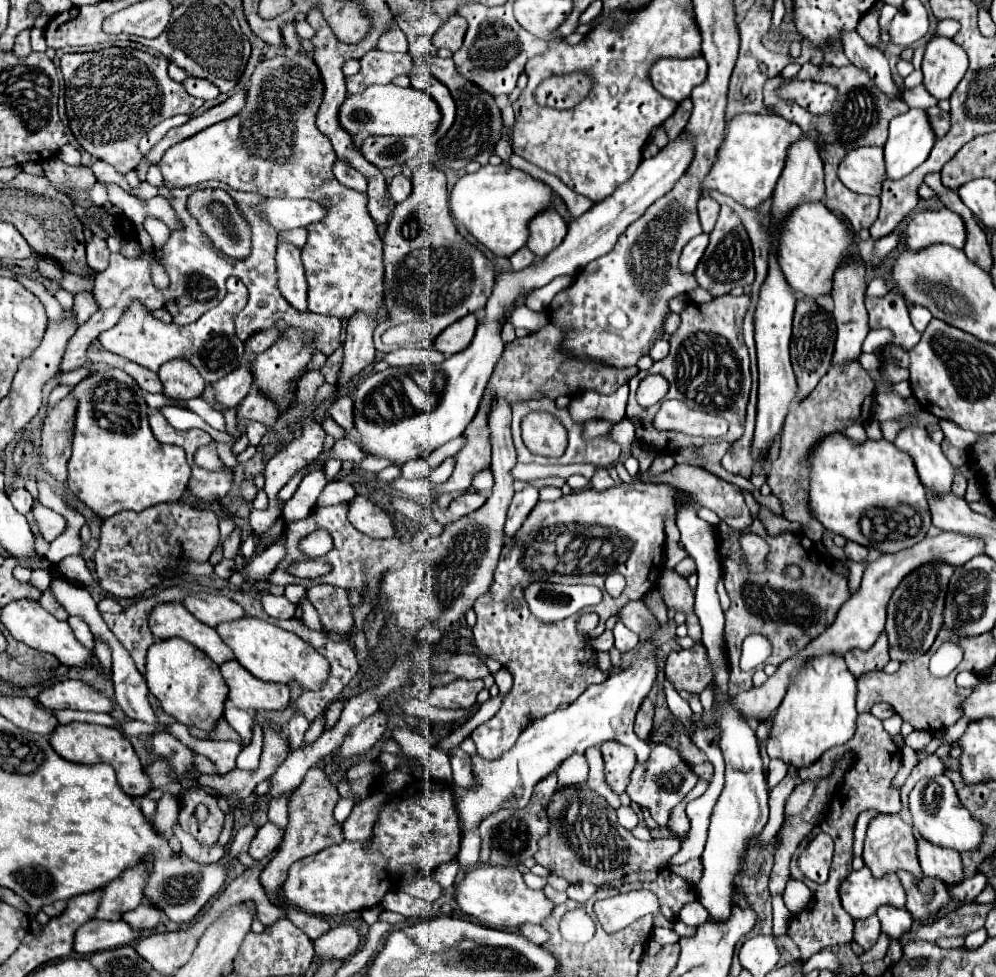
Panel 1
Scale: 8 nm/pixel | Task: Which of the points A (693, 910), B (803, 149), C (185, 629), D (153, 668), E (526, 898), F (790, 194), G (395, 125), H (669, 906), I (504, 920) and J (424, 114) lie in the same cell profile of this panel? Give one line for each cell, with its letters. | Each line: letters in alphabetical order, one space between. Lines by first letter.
A
B F
C
D
E I
G J
H

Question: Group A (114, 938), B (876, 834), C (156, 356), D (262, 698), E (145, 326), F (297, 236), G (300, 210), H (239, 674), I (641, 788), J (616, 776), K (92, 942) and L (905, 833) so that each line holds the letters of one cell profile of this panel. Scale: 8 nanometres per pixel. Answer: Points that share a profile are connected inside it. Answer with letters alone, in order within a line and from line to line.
A K
B L
C E
D H
F
G
I
J

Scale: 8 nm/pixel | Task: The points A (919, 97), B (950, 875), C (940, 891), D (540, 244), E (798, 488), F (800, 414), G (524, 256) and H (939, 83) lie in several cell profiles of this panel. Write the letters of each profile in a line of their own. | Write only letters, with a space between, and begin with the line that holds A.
A
B
C
D
E F
G
H

